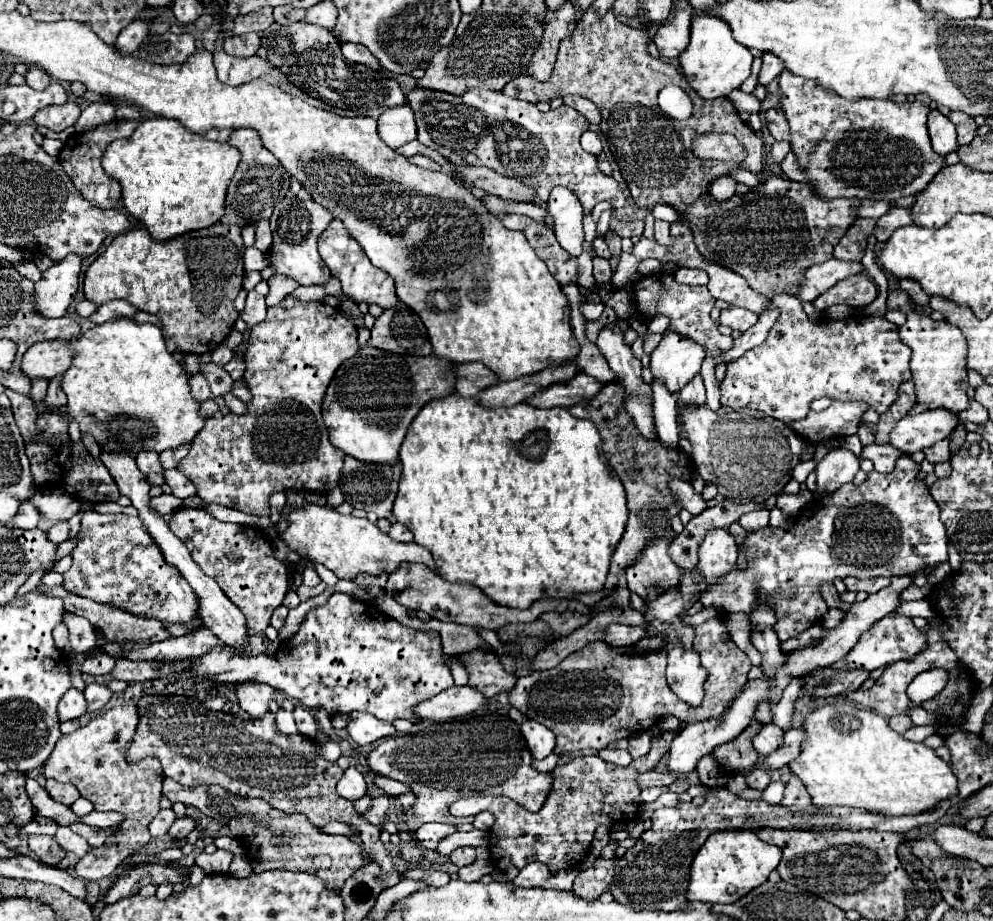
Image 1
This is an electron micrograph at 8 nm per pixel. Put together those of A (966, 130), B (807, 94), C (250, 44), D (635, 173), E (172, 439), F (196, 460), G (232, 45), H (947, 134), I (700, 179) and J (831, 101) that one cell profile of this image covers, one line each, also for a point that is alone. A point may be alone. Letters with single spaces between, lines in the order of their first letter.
A
B J
C G
D I
E
F
H

